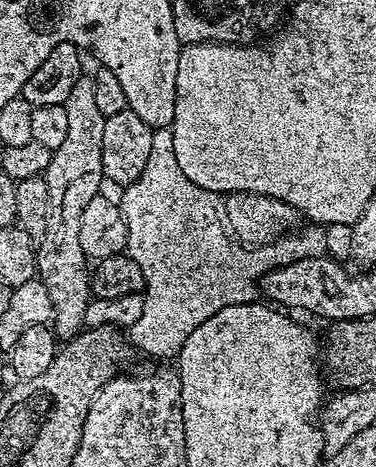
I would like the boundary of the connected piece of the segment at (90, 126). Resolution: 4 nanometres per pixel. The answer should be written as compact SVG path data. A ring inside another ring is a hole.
M83 77L76 81L72 93L68 93L68 101L64 105L68 113L68 133L60 145L50 156L50 164L44 176L48 185L48 229L44 229L44 237L36 243L36 275L46 287L52 303L54 317L52 330L59 340L69 341L79 334L84 327L84 309L88 309L92 298L90 293L91 272L86 271L88 260L84 249L80 249L80 213L84 213L88 201L100 194L104 176L102 174L102 146L104 145L104 121L98 106L95 104L94 80Z

